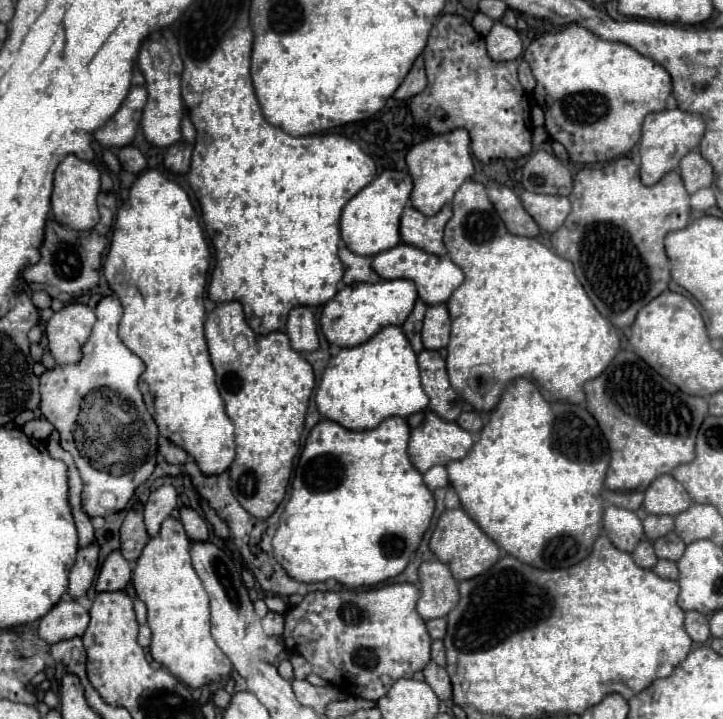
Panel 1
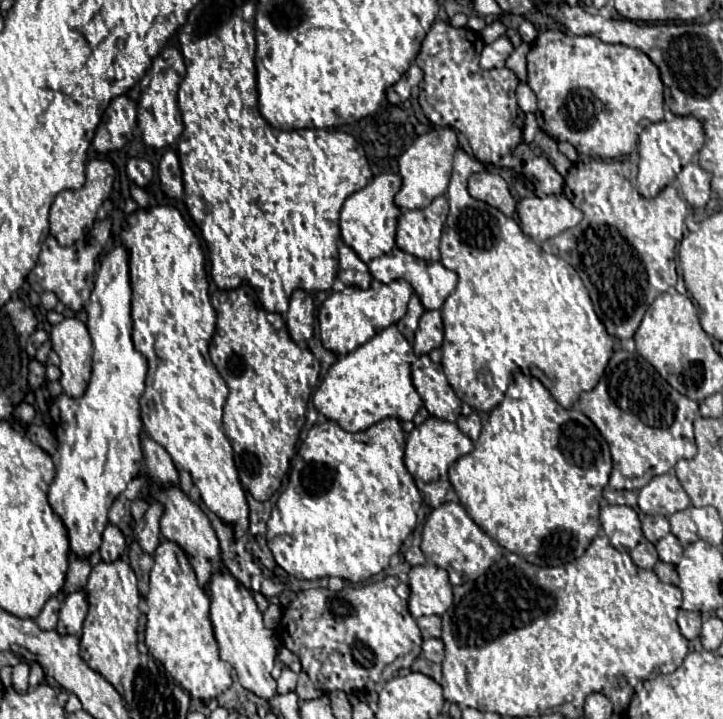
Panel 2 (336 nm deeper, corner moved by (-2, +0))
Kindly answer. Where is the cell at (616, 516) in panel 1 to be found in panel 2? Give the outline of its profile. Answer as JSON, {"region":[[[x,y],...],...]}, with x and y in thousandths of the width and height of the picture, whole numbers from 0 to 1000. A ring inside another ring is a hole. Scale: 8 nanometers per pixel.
{"region":[[[833,686],[830,726],[835,743],[844,748],[849,762],[858,768],[871,768],[888,751],[888,734],[882,715],[866,701],[841,701]]]}

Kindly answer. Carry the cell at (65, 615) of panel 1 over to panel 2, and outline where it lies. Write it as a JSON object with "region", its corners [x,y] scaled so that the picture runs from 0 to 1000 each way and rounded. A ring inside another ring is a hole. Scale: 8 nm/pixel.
{"region":[[[72,829],[72,832],[64,837],[61,848],[55,851],[55,857],[53,857],[53,862],[50,862],[53,871],[55,871],[58,876],[77,876],[80,851],[83,851],[83,832],[80,832],[80,829]]]}

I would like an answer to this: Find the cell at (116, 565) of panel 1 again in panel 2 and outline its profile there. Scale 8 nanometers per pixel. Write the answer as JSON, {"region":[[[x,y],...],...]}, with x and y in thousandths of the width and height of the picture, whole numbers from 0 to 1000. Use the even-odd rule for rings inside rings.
{"region":[[[147,732],[144,743],[141,743],[141,759],[138,759],[138,771],[144,782],[158,782],[163,776],[169,776],[174,768],[174,754],[169,740],[160,732]]]}

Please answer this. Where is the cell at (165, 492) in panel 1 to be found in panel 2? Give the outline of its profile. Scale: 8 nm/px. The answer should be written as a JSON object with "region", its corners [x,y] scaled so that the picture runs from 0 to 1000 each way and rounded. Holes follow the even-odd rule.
{"region":[[[210,698],[199,715],[199,720],[188,729],[188,748],[202,771],[213,771],[216,759],[221,757],[221,720],[224,720],[224,701]]]}

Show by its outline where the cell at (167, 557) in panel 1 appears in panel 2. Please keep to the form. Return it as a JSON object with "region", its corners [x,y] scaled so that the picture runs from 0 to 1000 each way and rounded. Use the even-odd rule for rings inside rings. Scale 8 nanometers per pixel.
{"region":[[[224,751],[216,762],[213,782],[207,821],[202,826],[202,898],[207,910],[224,921],[230,935],[263,962],[263,968],[293,974],[321,954],[321,929],[302,912],[296,873],[290,873],[290,832],[274,815],[260,773],[246,757]]]}

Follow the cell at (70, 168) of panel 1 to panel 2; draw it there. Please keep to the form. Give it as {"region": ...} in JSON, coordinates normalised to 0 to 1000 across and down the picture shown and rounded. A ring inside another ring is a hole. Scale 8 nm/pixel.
{"region":[[[124,223],[119,231],[119,256],[111,264],[89,264],[77,273],[72,289],[69,289],[69,323],[77,328],[77,334],[86,342],[97,342],[108,334],[113,334],[130,306],[133,306],[133,295],[141,287],[141,281],[149,275],[152,264],[155,264],[155,253],[158,253],[158,234],[149,223]]]}

